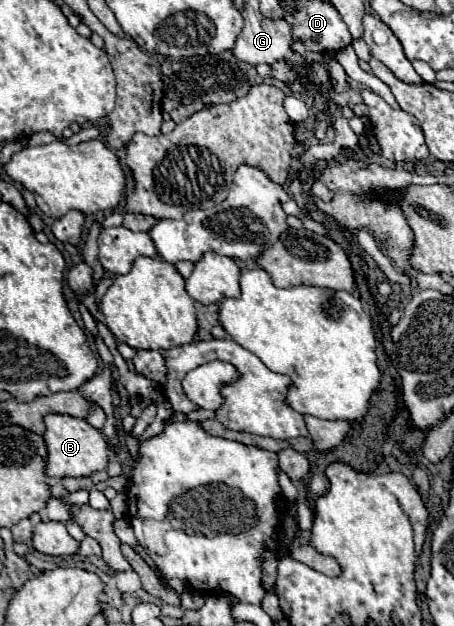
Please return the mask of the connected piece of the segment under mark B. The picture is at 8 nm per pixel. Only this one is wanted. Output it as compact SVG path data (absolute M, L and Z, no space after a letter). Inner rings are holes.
M49 413L47 417L43 417L43 421L45 421L43 439L47 445L47 465L45 465L47 477L89 477L91 473L107 467L109 445L103 433L93 429L85 419Z

